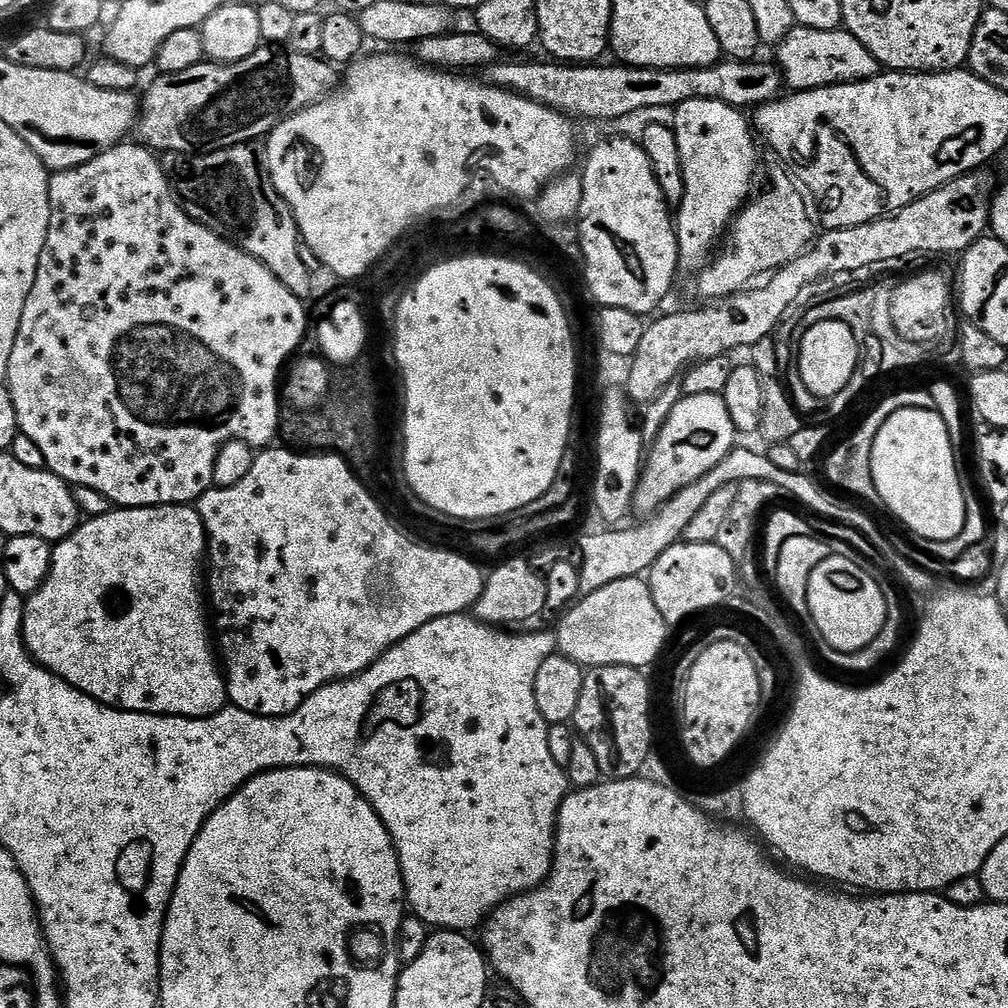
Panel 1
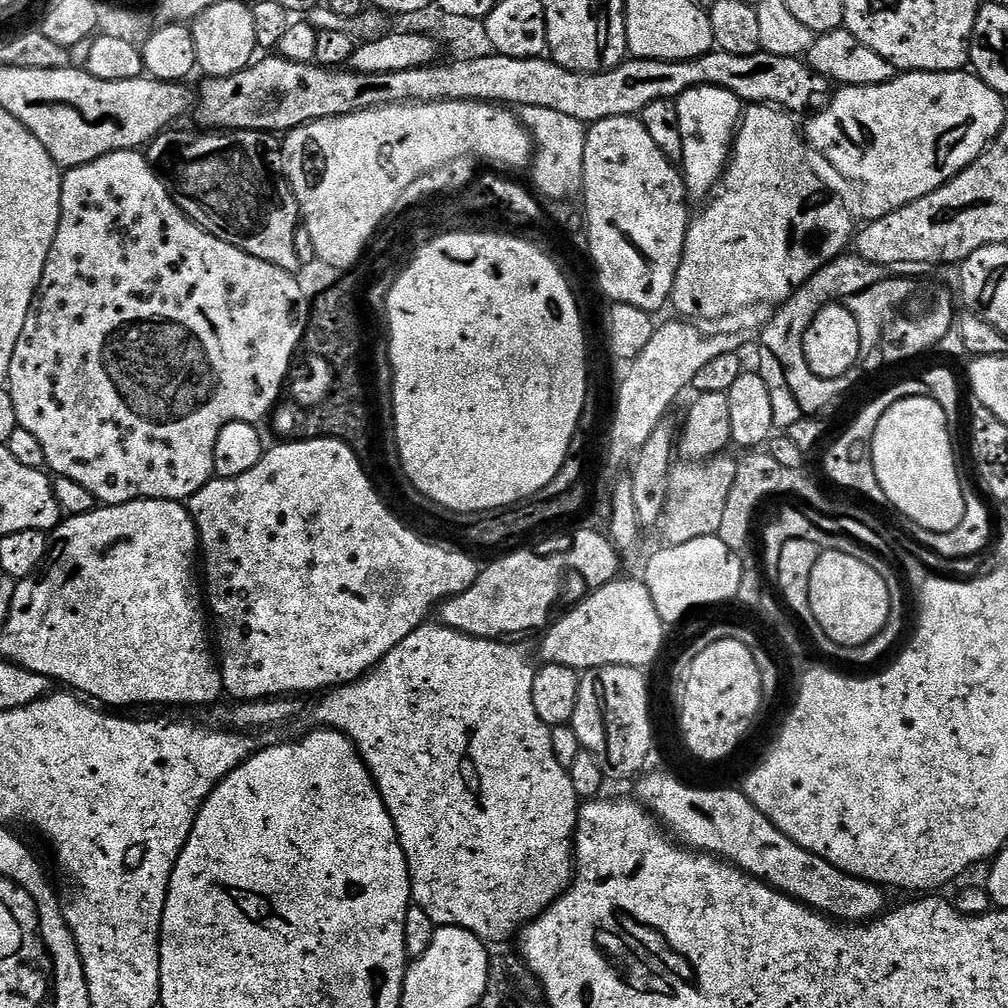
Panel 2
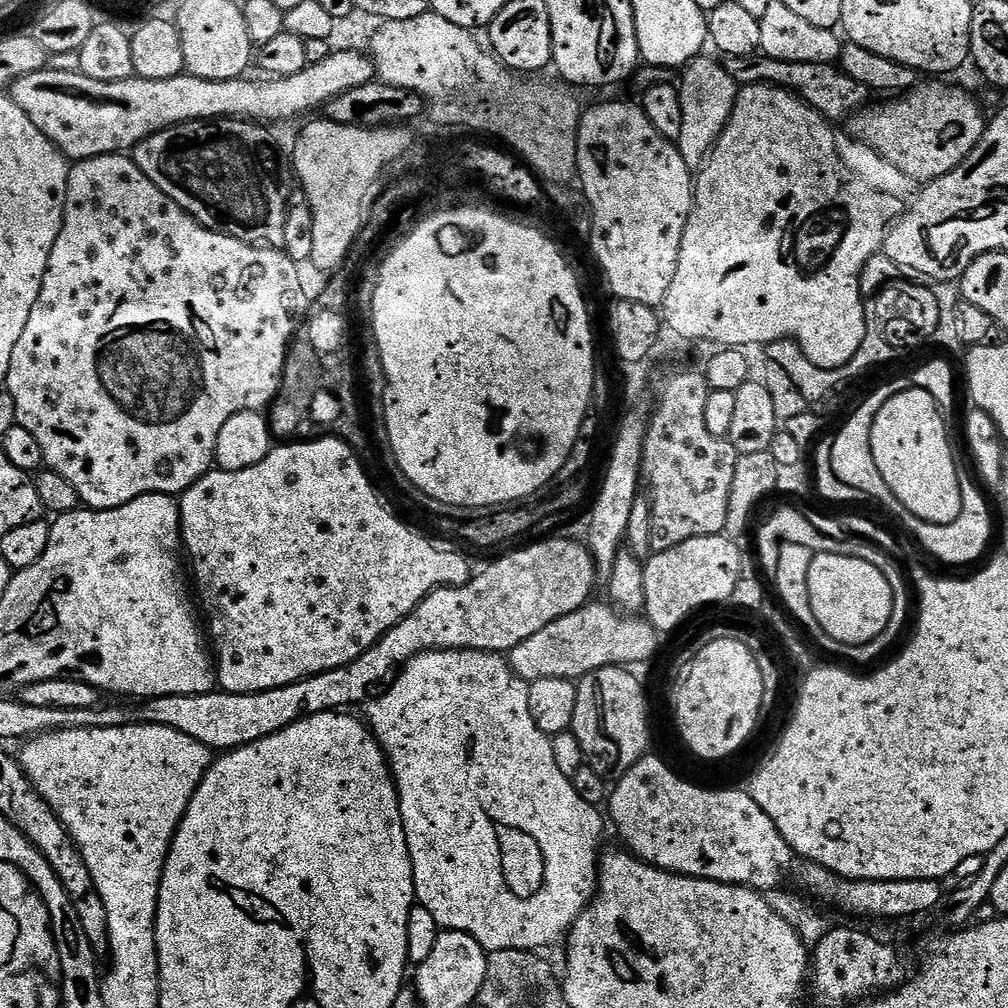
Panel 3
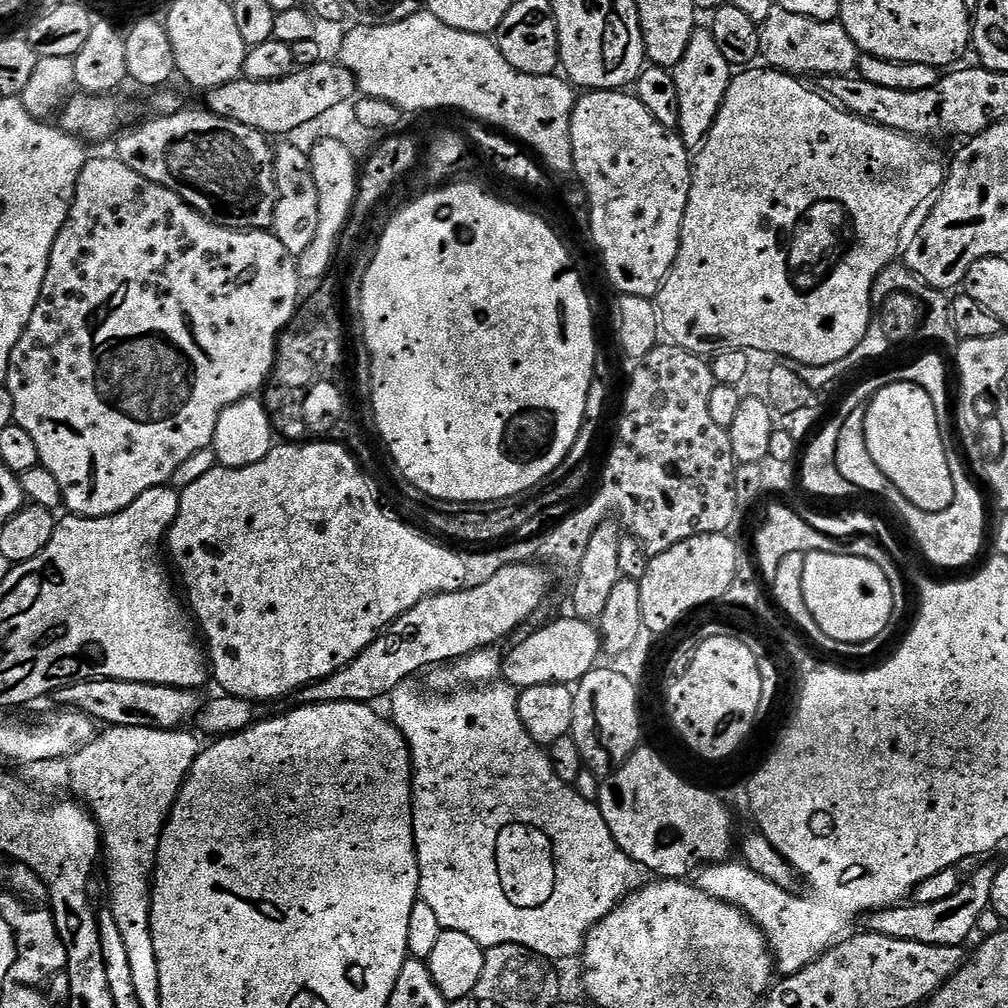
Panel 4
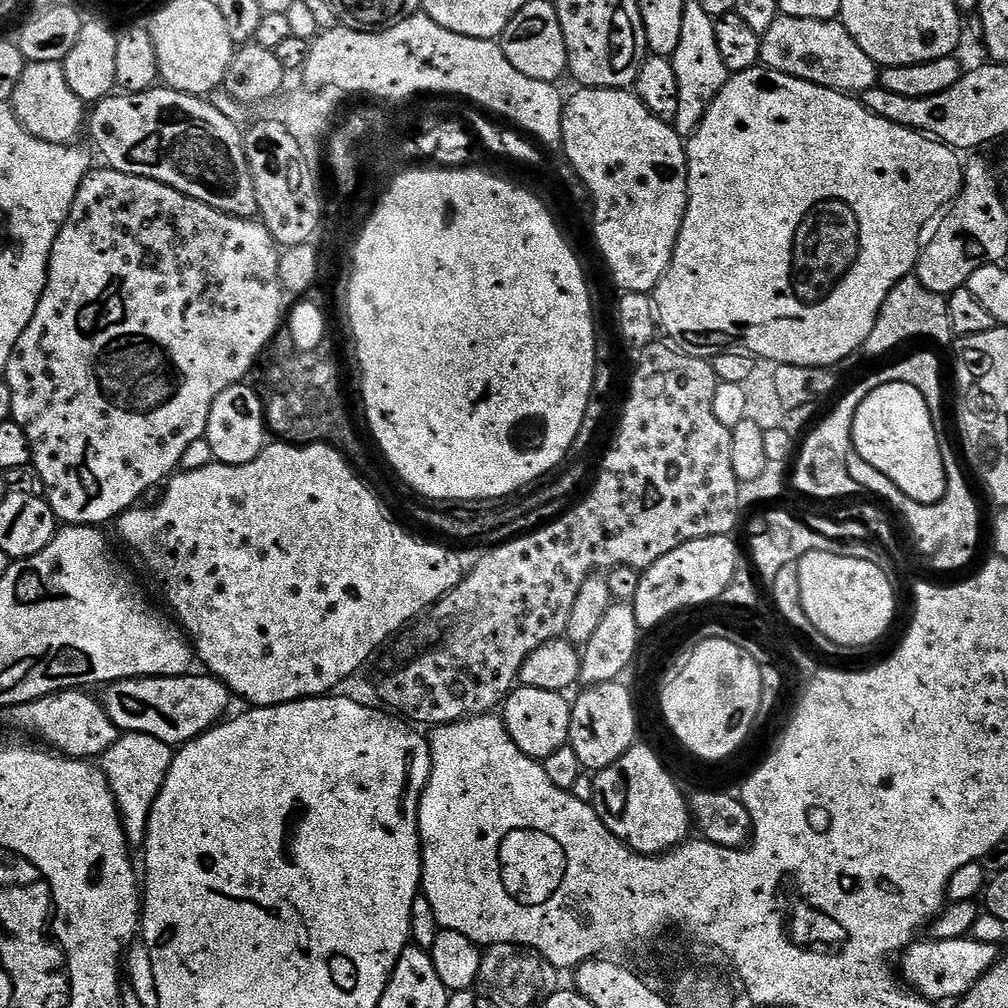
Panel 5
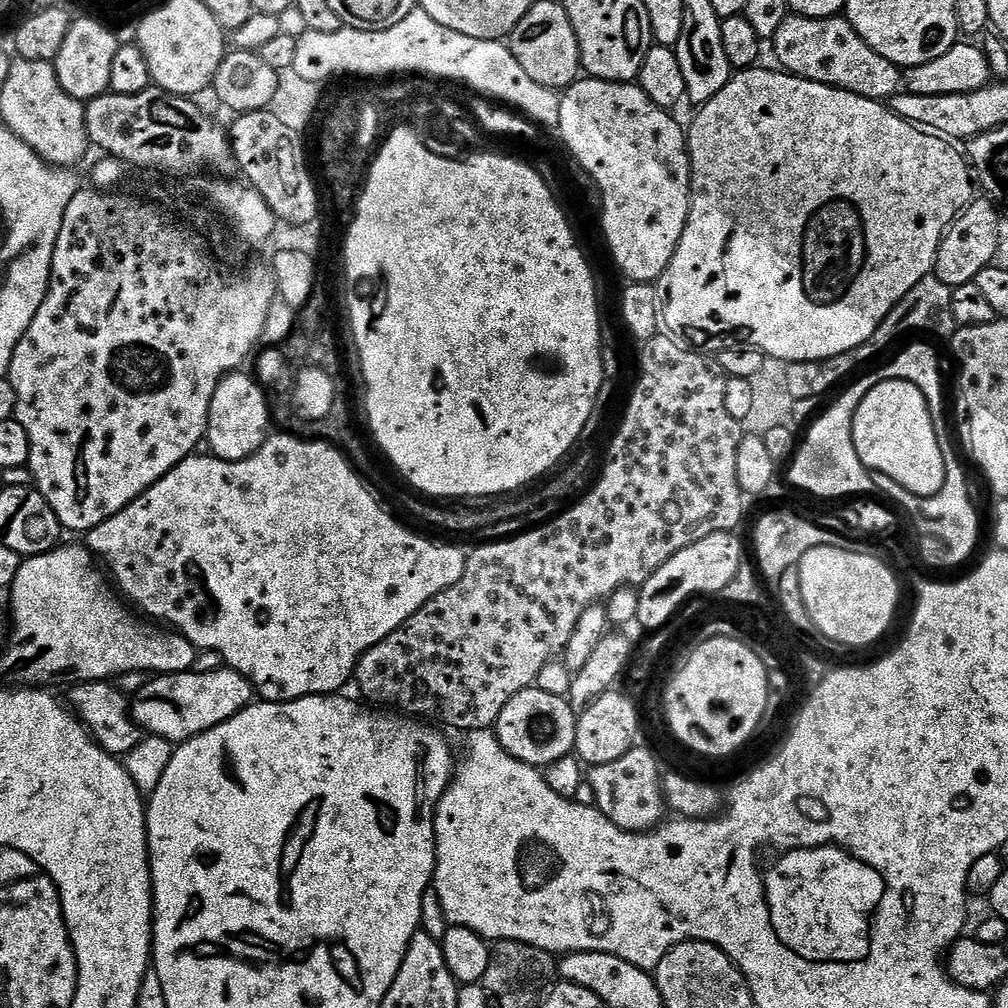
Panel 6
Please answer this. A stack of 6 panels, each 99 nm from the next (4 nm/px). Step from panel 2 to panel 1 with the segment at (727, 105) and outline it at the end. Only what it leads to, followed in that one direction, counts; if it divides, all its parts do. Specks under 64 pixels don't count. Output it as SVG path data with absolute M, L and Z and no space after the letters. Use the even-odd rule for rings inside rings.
M687 100L676 105L674 115L676 117L671 117L670 123L678 138L678 154L682 158L684 175L684 197L680 199L678 211L674 216L676 237L680 247L680 268L695 273L709 263L710 257L717 251L716 243L719 242L720 235L722 240L729 231L732 221L749 199L748 191L752 188L752 175L756 172L757 141L754 139L754 128L749 117L747 120L744 117L747 115L741 109L726 102Z

